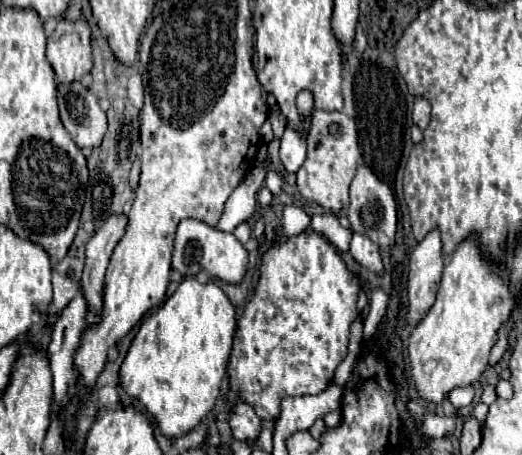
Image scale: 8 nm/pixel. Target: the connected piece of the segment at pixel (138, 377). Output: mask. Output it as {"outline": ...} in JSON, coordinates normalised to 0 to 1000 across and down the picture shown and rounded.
{"outline":[[[358,607],[301,686],[282,695],[228,809],[232,853],[262,875],[320,963],[354,958],[393,919],[423,862],[450,734],[450,677],[427,637]]]}

